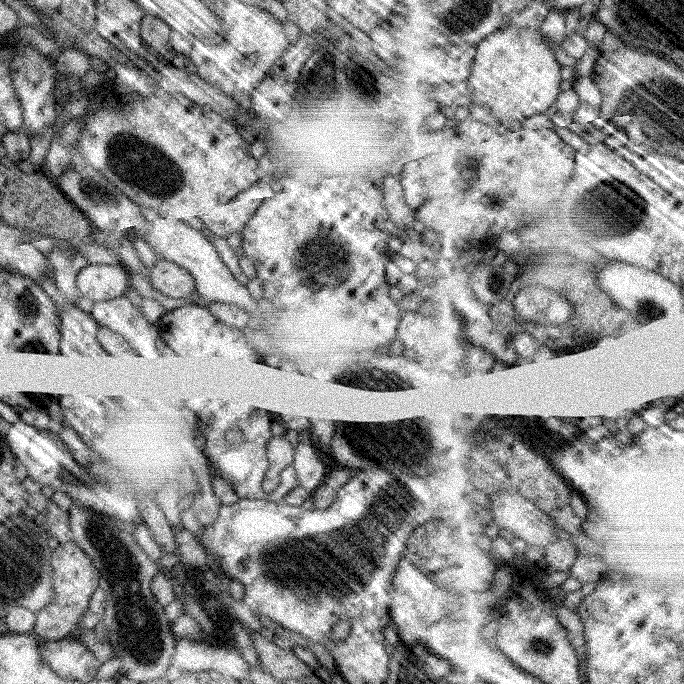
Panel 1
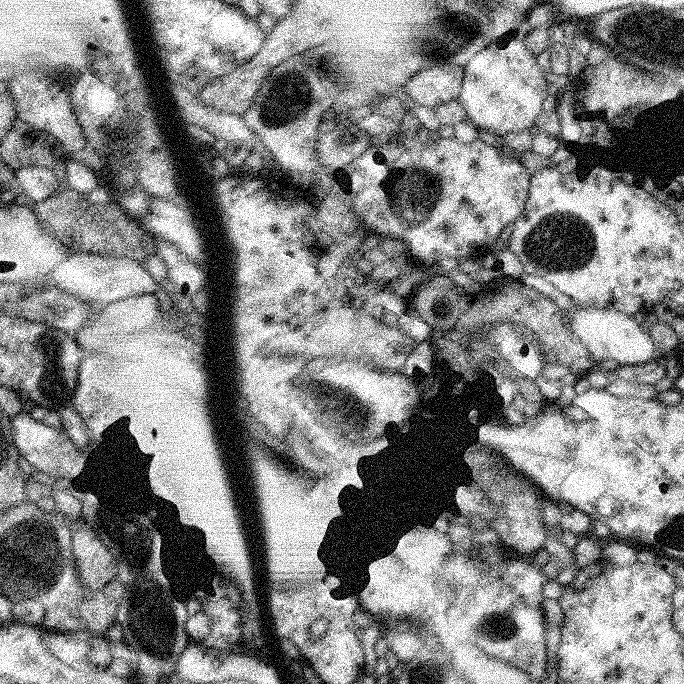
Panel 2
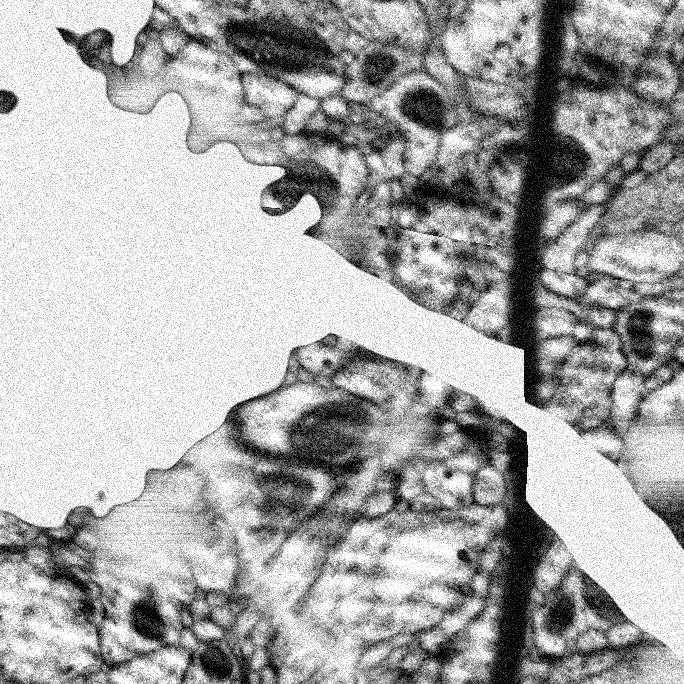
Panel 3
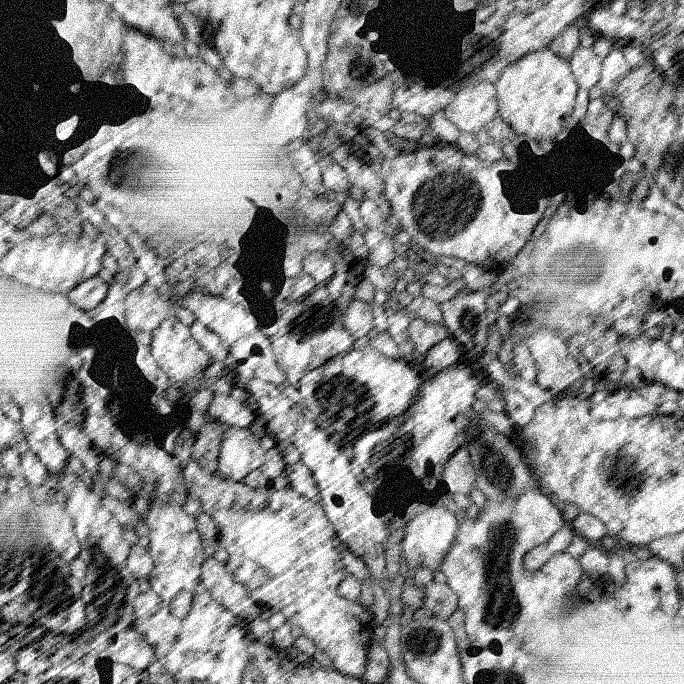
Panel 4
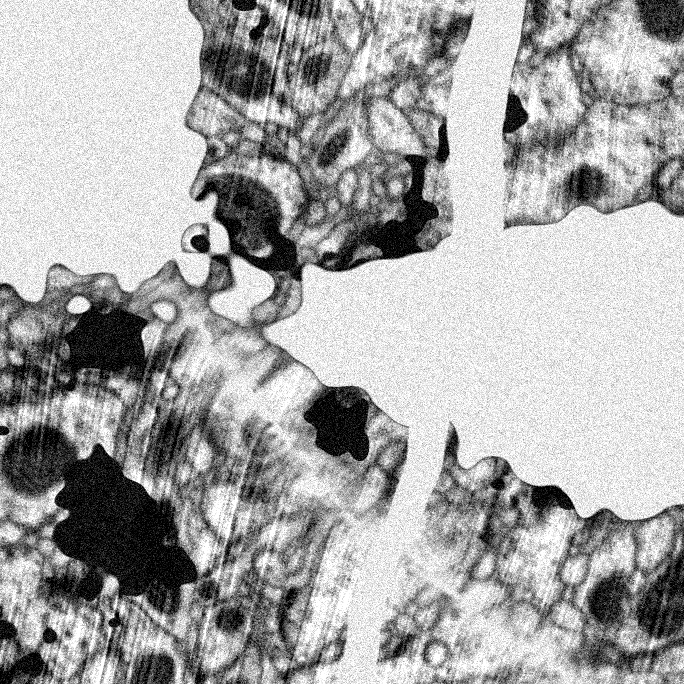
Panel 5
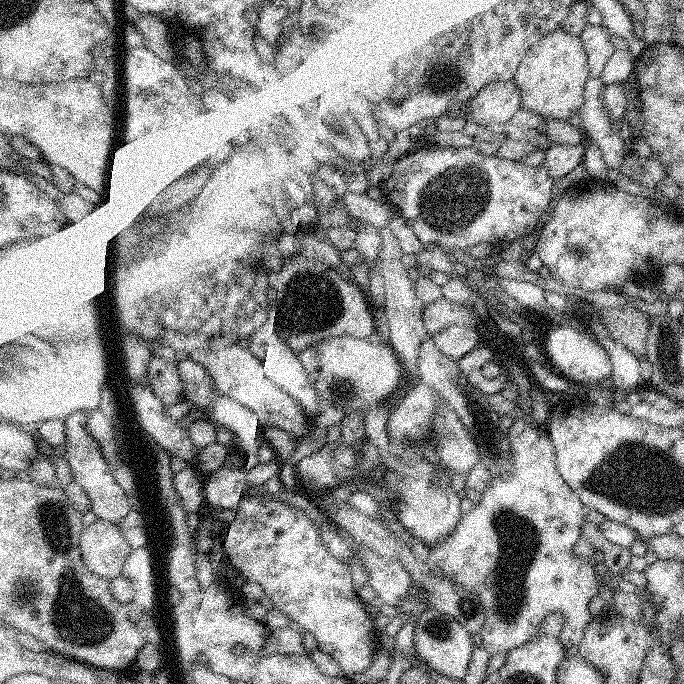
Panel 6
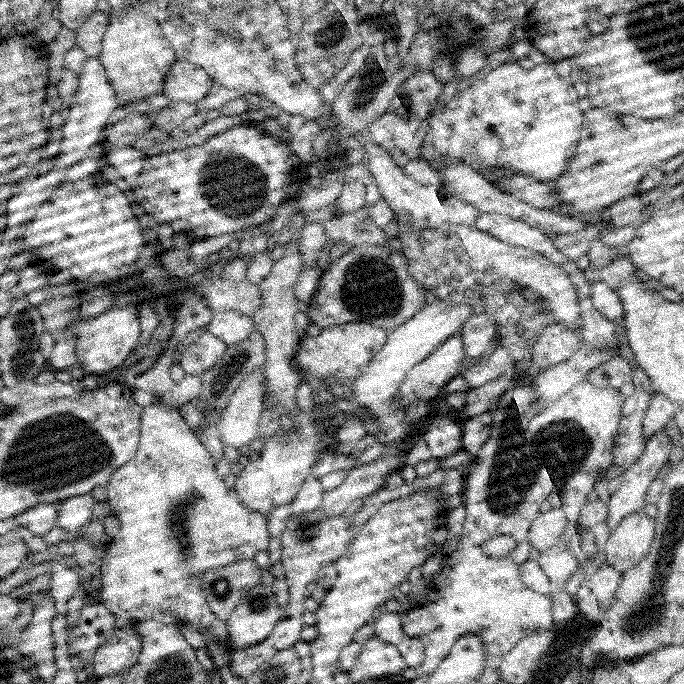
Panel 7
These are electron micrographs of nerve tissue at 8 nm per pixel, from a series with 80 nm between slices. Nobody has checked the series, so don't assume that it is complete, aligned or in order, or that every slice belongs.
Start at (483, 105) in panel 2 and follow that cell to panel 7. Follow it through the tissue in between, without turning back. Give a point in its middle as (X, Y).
(136, 56)

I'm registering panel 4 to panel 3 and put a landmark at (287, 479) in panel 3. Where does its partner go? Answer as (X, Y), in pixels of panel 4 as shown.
(384, 449)

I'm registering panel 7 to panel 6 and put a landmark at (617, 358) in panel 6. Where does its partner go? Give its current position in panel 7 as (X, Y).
(73, 342)

